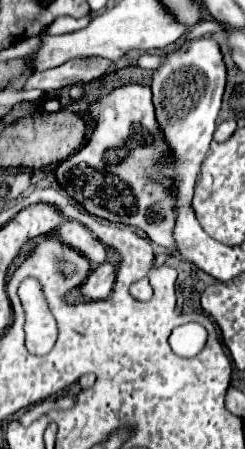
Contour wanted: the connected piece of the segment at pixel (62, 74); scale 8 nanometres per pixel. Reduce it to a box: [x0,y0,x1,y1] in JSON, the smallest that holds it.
[26,58,110,92]

